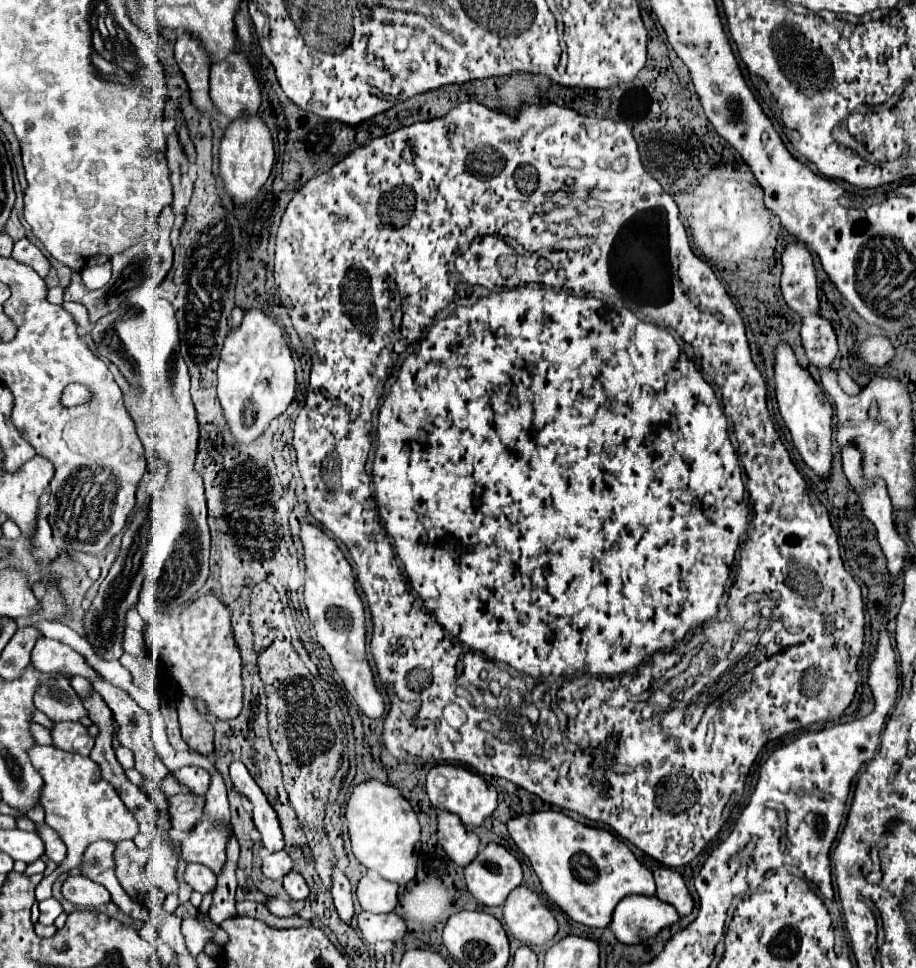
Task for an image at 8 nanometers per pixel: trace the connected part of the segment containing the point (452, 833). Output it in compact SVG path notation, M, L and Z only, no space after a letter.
M437 813L437 837L439 845L457 865L465 867L475 859L475 853L479 849L479 837L473 831L469 831L455 813Z

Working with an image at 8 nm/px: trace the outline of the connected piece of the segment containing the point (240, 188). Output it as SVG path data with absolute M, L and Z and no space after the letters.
M255 117L251 121L233 121L225 129L221 149L219 149L219 177L223 181L225 193L235 205L247 205L255 201L257 193L271 175L275 163L273 139L267 125Z

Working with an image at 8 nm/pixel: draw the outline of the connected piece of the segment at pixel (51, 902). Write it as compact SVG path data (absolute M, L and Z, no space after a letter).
M53 897L43 901L43 903L39 903L39 911L41 911L41 915L39 915L41 925L53 925L53 921L63 913L59 901L53 899Z

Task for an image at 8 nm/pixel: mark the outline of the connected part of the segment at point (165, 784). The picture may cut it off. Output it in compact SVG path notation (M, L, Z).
M171 773L161 781L161 789L163 789L165 795L177 795L177 793L181 793L179 781L175 781L175 777Z

